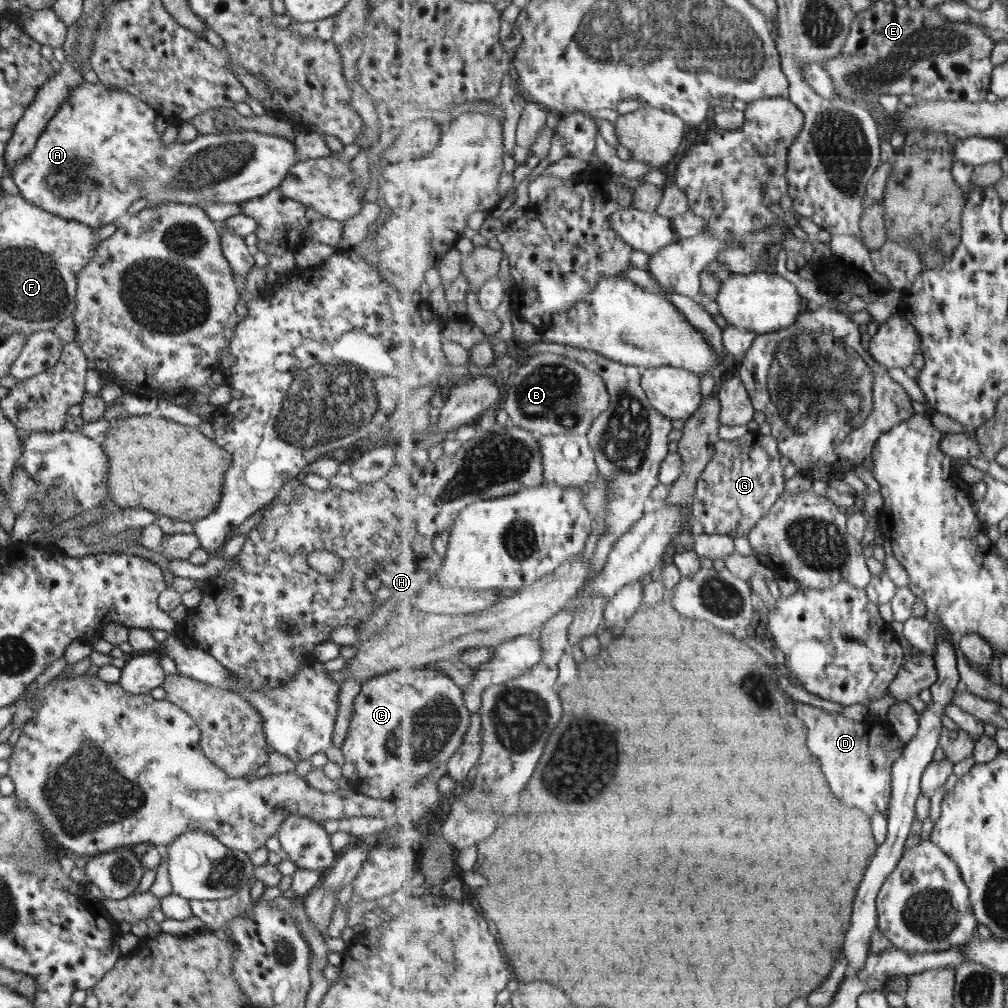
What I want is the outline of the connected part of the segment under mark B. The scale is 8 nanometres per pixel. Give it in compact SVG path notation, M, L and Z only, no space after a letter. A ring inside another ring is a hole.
M554 353L530 355L528 363L512 375L508 387L504 401L504 409L508 416L515 426L522 426L537 435L587 435L593 421L612 403L612 396L602 376L578 360Z

